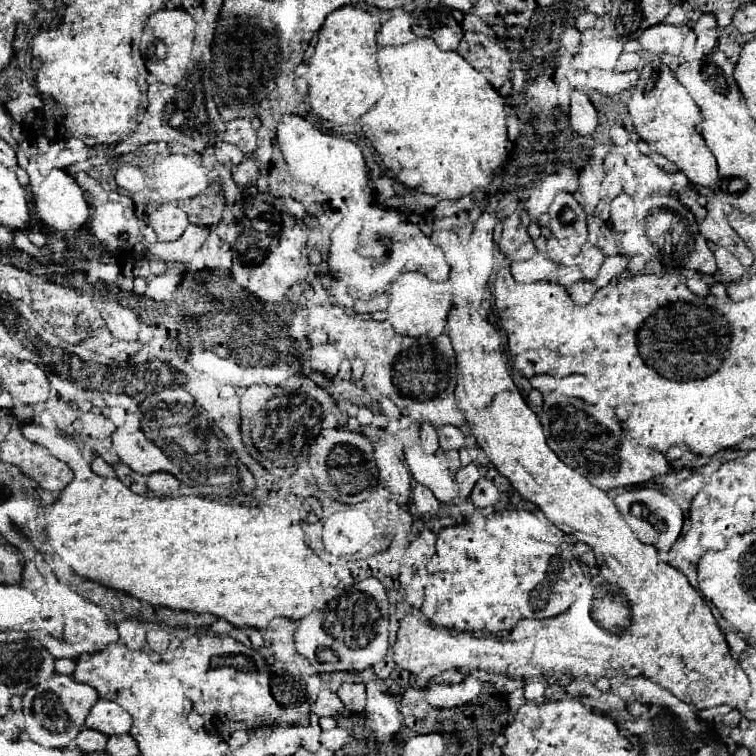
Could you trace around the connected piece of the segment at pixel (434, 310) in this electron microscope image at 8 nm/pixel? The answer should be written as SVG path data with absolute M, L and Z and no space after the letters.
M403 272L397 276L389 290L387 322L405 336L427 336L437 338L447 333L447 312L453 306L453 288L449 280L433 282L419 272Z

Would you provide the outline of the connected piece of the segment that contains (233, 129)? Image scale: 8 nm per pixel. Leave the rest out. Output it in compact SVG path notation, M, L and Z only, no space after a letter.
M237 118L227 124L227 132L223 136L225 142L239 146L243 154L251 154L255 150L255 128L249 118Z

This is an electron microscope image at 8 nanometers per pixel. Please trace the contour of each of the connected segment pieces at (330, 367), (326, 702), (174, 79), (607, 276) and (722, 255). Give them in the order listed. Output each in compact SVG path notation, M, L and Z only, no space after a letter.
M317 344L309 350L313 372L321 372L325 376L335 376L341 364L341 356L331 344Z
M321 690L317 700L315 700L315 714L317 716L323 716L323 714L335 714L335 712L341 712L343 710L343 704L341 700L337 698L337 694L333 690Z
M163 8L149 18L147 30L143 34L143 50L145 50L145 68L157 76L165 86L175 86L187 70L191 60L191 50L195 44L195 24L191 12L185 8Z
M613 254L613 256L605 256L603 258L603 264L599 268L599 278L603 278L605 282L613 280L615 276L623 274L625 272L625 266L627 266L629 258L625 254Z
M713 248L713 258L721 270L723 276L731 278L731 280L737 280L741 274L743 274L743 264L725 248Z

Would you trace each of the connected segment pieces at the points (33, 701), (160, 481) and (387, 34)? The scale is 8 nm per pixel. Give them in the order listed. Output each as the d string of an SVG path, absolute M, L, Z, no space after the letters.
M51 674L51 678L31 686L23 692L23 712L25 712L25 730L33 742L43 746L59 748L59 746L73 746L75 736L83 728L85 716L89 708L97 700L97 690L91 684L75 682L69 674Z
M167 472L149 474L147 476L147 488L153 494L159 494L159 496L169 496L169 494L177 494L179 492L177 480L171 474L167 474Z
M405 14L393 16L379 30L379 46L381 48L399 48L399 46L409 44L411 40L415 40L415 34L413 34Z

